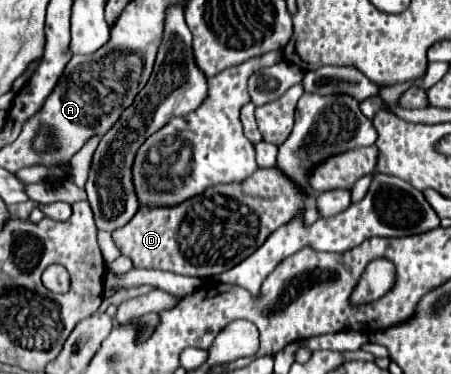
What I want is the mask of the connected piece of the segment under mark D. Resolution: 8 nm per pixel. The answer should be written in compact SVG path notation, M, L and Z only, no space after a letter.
M259 168L243 182L209 186L199 196L177 206L143 204L125 226L113 232L113 242L123 256L133 260L135 268L217 278L251 256L271 232L297 214L297 208L305 208L301 196L297 196L297 188L277 168Z

